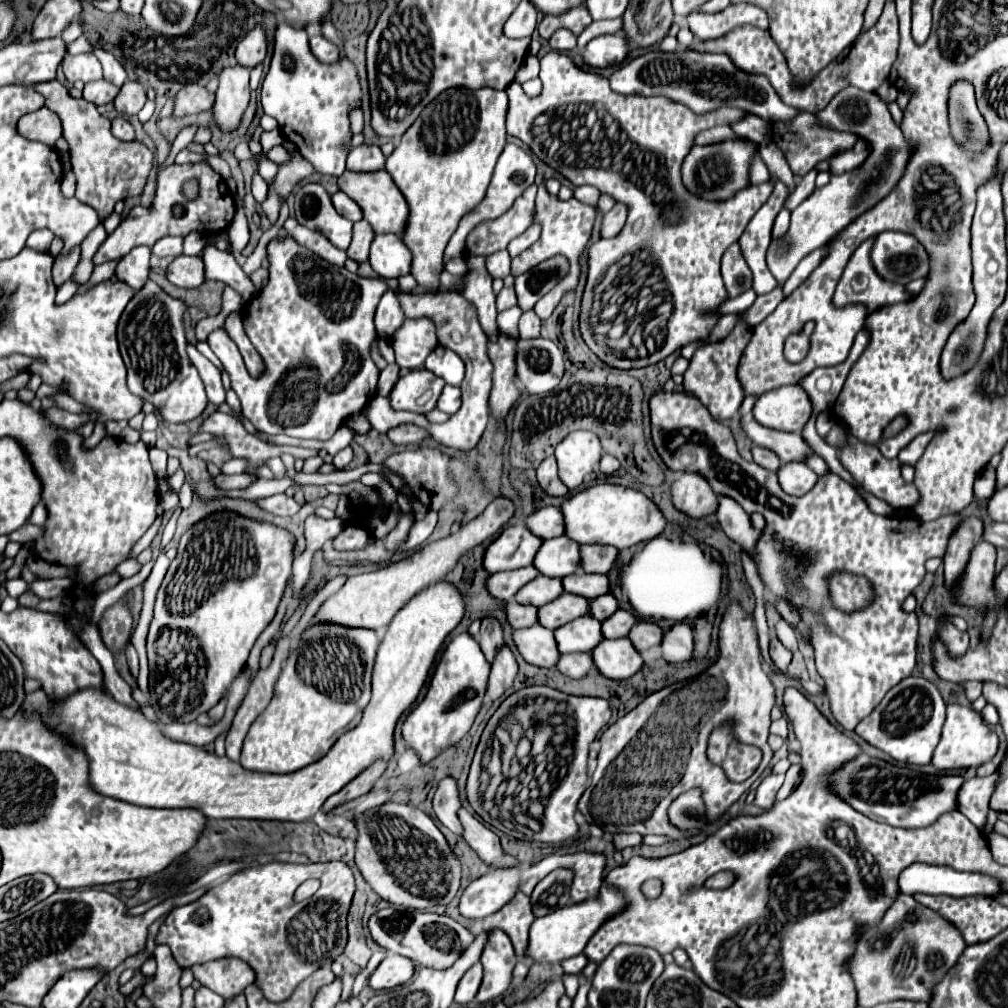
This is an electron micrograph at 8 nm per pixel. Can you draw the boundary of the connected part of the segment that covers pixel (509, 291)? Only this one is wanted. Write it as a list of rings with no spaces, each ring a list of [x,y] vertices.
[[[503,288],[499,294],[497,294],[497,310],[503,312],[511,306],[517,304],[517,296],[515,296],[515,290],[513,288]]]

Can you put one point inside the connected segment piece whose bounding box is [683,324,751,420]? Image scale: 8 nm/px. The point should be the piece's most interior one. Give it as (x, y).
(712, 375)

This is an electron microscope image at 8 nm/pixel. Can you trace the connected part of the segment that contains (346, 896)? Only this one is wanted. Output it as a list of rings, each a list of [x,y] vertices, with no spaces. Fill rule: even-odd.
[[[271,862],[271,864],[263,864],[263,866],[245,868],[245,870],[237,872],[235,876],[231,876],[227,882],[213,886],[199,900],[195,900],[187,906],[173,908],[171,914],[167,916],[165,924],[161,926],[159,934],[157,934],[157,944],[167,944],[173,952],[173,958],[177,960],[177,964],[181,968],[189,968],[193,964],[203,964],[203,962],[221,960],[221,958],[239,958],[253,968],[255,986],[263,992],[263,996],[271,1002],[283,1002],[295,992],[295,988],[307,976],[311,976],[321,966],[318,962],[303,960],[287,940],[291,918],[295,914],[299,914],[303,910],[303,906],[307,906],[307,904],[297,904],[293,894],[297,890],[297,886],[303,884],[305,880],[309,880],[309,878],[321,880],[321,888],[313,896],[313,900],[333,900],[333,902],[337,902],[337,906],[339,906],[337,924],[339,924],[339,928],[343,928],[343,916],[349,914],[347,910],[349,910],[353,894],[355,894],[355,878],[353,878],[353,872],[347,864],[343,864],[343,862],[323,862],[323,864]]]

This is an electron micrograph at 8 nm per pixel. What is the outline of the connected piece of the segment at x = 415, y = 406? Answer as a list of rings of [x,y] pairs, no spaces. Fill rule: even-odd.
[[[411,370],[407,376],[399,378],[393,392],[389,394],[391,406],[395,410],[409,410],[409,412],[423,414],[423,412],[435,408],[437,398],[441,394],[441,388],[444,388],[445,385],[445,381],[435,376],[433,372]],[[429,390],[431,390],[431,398],[423,402],[421,396]]]

